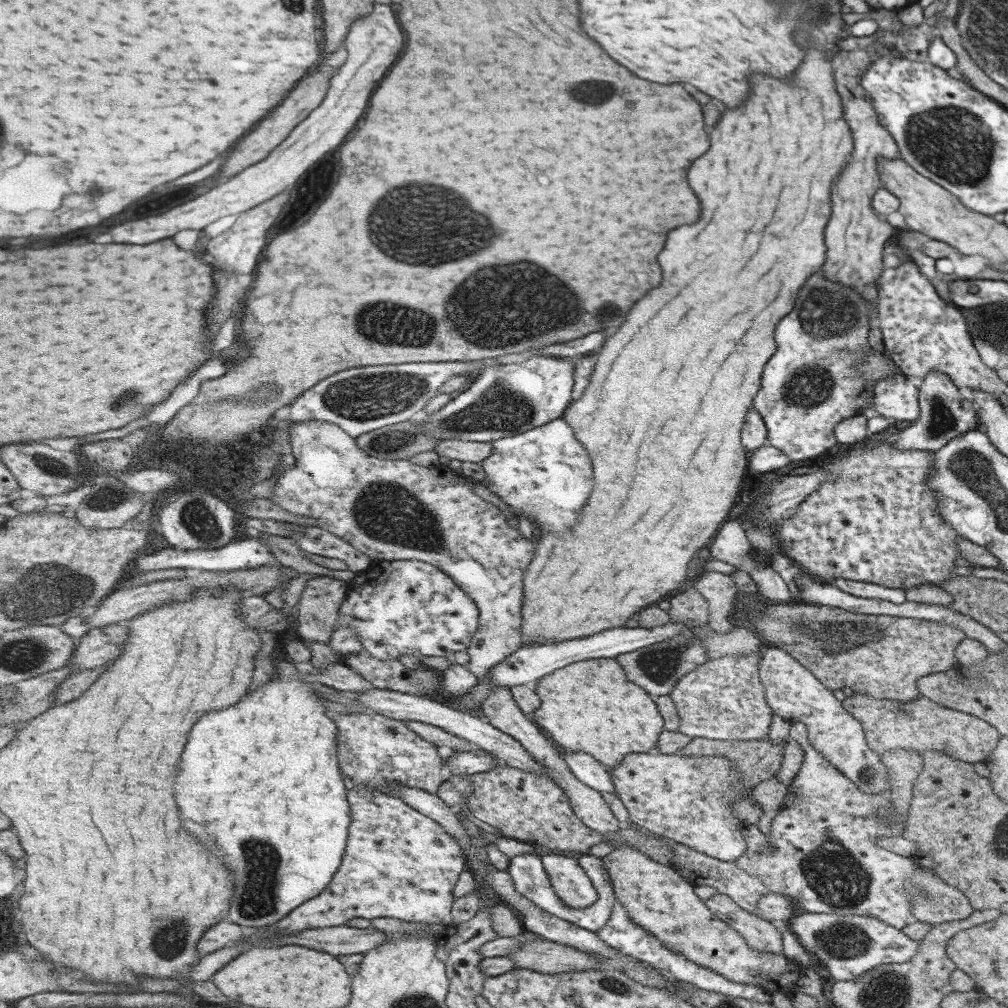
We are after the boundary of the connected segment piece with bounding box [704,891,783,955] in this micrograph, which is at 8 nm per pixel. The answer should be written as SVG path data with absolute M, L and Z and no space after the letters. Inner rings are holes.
M718 891L704 903L718 919L736 930L753 950L783 955L783 934L776 923L743 910L732 898Z

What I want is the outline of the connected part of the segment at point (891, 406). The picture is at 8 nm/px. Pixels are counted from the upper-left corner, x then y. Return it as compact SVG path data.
M900 372L877 380L872 386L868 415L913 422L918 417L918 389Z

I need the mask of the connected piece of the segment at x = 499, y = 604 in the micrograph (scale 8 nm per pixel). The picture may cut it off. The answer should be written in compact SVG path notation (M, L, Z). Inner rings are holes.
M303 421L294 422L291 426L290 431L290 443L293 448L293 455L295 456L295 465L283 471L281 475L278 476L275 486L273 487L273 495L269 499L273 504L278 505L282 509L293 513L296 516L308 516L309 518L314 518L318 520L319 527L344 538L347 542L353 544L357 547L359 552L366 554L370 559L374 561L377 557L383 561L393 561L393 560L417 560L421 562L429 563L431 566L438 567L446 575L450 575L456 585L460 587L462 591L467 593L468 597L472 599L473 602L477 603L480 607L480 626L477 629L476 637L473 638L468 644L468 649L466 650L467 656L469 656L469 661L467 662L467 668L479 668L479 670L472 670L472 673L476 676L476 682L487 681L487 670L483 668L493 668L505 658L509 657L509 654L493 654L495 650L501 650L501 652L513 652L521 646L521 640L519 640L519 626L521 626L521 598L523 598L523 572L525 572L525 566L529 564L531 556L533 556L533 544L525 538L521 538L521 534L507 526L503 514L499 512L499 508L495 508L495 504L489 504L489 502L483 502L481 498L477 498L469 484L465 482L465 478L457 476L455 472L451 472L450 468L445 468L445 465L441 465L441 472L437 468L421 468L421 466L413 466L409 464L408 459L383 459L375 458L373 455L369 455L367 451L361 449L358 442L355 442L353 435L350 435L343 430L338 424L333 424L325 421Z

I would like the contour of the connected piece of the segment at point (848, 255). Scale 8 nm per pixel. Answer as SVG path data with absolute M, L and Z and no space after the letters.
M855 50L843 54L837 60L843 62L837 70L837 92L841 94L845 106L845 122L849 122L849 130L853 130L853 158L846 162L841 178L837 178L837 186L833 186L833 214L824 229L824 245L828 246L828 254L820 274L827 280L861 292L863 286L879 279L881 250L885 240L893 234L893 228L889 230L889 224L881 222L873 214L869 202L875 196L873 192L879 188L877 171L880 159L889 160L899 156L899 148L885 127L881 132L874 106L867 100L867 91L863 92L857 84L863 70L855 70Z

